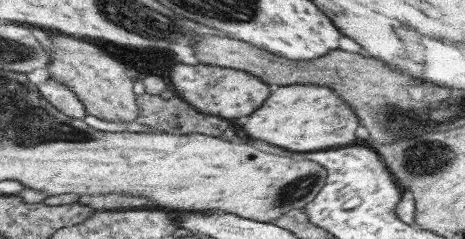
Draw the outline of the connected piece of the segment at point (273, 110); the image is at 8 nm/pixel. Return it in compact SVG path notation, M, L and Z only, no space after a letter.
M315 85L279 87L245 123L245 131L253 139L261 139L269 145L299 153L351 145L357 139L357 127L359 119L349 109L349 105L341 101L331 89Z

